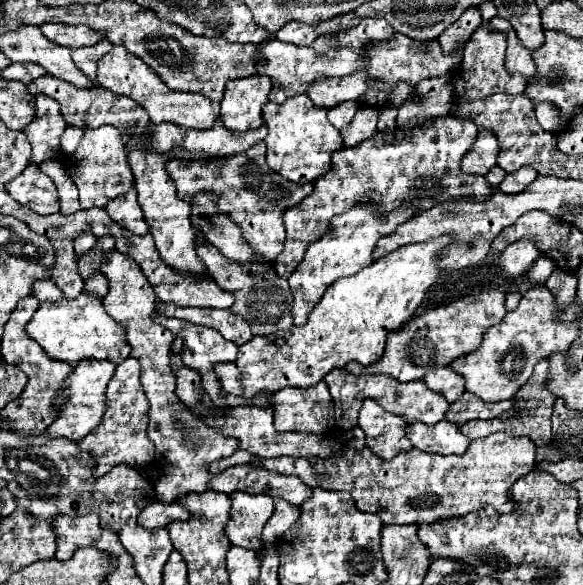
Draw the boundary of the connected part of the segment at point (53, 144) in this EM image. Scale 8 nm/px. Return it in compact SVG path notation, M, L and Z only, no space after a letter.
M39 97L35 101L37 115L35 119L23 129L27 133L27 139L31 141L33 155L31 163L39 165L43 159L61 159L59 151L59 137L65 131L67 123L63 121L63 115L59 113L59 103L51 97Z

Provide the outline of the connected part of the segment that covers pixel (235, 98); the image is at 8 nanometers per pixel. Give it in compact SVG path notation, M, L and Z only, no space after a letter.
M251 75L227 81L221 101L221 121L231 131L249 131L263 125L261 107L269 101L269 77Z

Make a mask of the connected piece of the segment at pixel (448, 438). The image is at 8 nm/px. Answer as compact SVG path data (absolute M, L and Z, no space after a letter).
M443 419L433 427L423 425L421 421L409 423L407 435L413 443L413 447L427 451L427 453L439 453L439 455L461 455L469 447L469 439L459 431L457 425Z

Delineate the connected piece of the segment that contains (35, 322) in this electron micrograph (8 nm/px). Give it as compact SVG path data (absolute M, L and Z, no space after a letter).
M81 293L75 299L63 299L57 303L41 303L35 317L27 325L27 333L45 349L45 353L53 359L67 361L71 367L79 365L81 359L107 359L119 365L129 357L131 345L125 341L125 329L117 321L113 321L99 301L99 297L91 297L89 293Z

